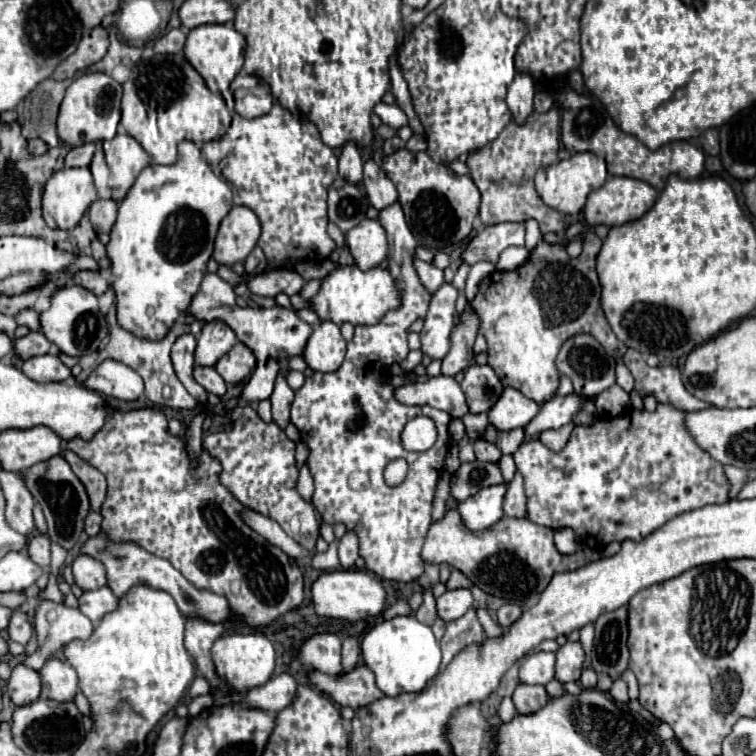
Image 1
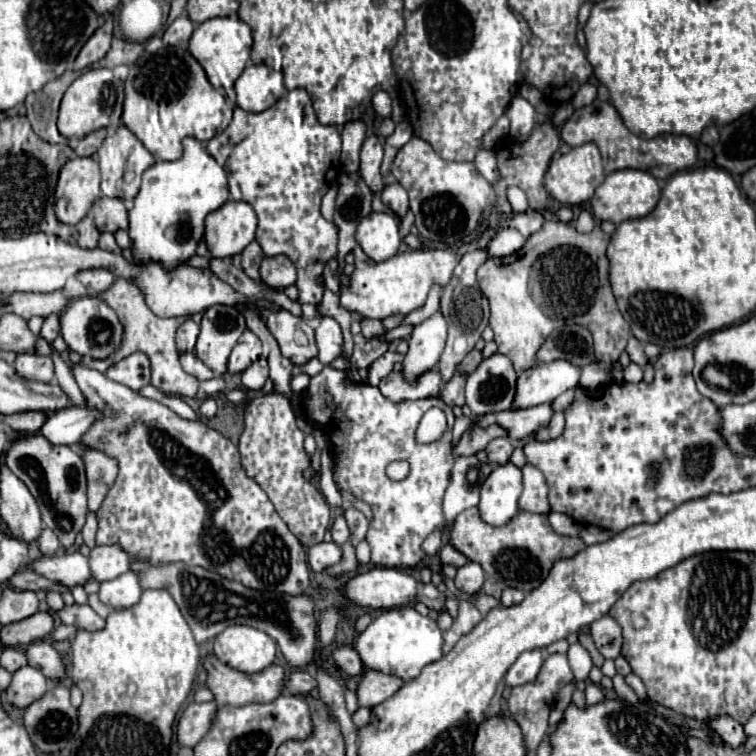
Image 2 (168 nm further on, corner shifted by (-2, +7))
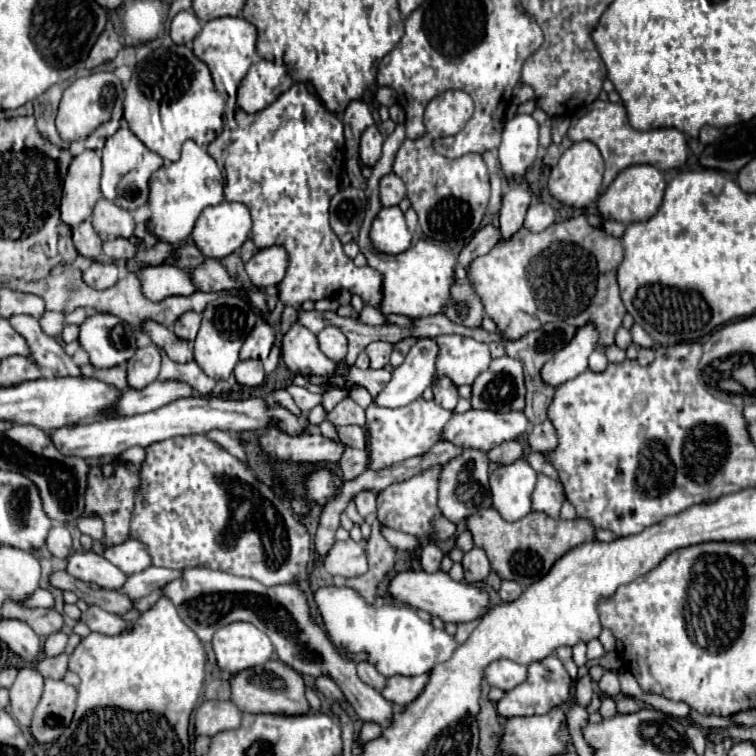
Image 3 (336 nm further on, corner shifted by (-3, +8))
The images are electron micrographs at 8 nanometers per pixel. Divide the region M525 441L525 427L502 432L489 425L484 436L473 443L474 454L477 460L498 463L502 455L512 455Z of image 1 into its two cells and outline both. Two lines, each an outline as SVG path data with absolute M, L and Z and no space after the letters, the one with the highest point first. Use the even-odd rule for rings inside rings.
M488 426L484 433L484 440L492 442L501 450L502 455L512 455L521 444L524 444L526 439L525 427L515 428L515 430L508 430L502 432Z
M484 437L479 438L473 443L474 454L477 460L485 462L496 462L501 459L502 453L495 444L484 440Z

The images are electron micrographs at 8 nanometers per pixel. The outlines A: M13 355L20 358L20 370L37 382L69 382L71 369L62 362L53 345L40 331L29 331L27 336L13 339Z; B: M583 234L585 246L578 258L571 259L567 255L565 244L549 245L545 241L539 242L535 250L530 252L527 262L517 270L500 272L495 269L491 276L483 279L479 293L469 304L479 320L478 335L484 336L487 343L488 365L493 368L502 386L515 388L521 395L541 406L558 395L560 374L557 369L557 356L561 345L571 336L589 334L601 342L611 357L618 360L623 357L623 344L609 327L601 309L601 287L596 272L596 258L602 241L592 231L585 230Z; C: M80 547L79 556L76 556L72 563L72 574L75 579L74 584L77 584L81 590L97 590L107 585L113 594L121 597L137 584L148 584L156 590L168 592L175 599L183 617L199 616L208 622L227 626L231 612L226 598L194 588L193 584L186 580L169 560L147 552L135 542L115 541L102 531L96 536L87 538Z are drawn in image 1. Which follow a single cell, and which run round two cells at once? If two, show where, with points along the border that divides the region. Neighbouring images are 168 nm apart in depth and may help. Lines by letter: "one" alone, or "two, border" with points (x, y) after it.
A: two, border (53, 351), (34, 355), (21, 362)
B: one
C: two, border (79, 555), (90, 555), (103, 566), (106, 584)

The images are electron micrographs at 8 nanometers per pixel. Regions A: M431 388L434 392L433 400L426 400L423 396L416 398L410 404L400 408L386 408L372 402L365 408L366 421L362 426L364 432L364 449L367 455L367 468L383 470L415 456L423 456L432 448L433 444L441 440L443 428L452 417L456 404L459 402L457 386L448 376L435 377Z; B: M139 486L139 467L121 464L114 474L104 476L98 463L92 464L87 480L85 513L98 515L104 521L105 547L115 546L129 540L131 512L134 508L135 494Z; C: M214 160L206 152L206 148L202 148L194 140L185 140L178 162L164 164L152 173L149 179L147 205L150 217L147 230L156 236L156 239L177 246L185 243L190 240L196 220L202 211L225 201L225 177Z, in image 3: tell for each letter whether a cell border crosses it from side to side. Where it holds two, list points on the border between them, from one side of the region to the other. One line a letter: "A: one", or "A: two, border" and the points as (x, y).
A: two, border (433, 398), (439, 405), (452, 411)
B: one
C: one

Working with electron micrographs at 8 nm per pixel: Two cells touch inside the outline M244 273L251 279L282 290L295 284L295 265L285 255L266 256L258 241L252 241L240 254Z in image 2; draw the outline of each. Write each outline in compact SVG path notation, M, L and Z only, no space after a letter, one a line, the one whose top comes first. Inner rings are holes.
M252 241L252 243L249 243L247 248L243 249L240 257L244 273L251 279L260 282L259 266L266 255L263 249L261 249L259 242Z
M285 255L266 256L259 266L260 282L282 290L295 284L297 272L295 265Z

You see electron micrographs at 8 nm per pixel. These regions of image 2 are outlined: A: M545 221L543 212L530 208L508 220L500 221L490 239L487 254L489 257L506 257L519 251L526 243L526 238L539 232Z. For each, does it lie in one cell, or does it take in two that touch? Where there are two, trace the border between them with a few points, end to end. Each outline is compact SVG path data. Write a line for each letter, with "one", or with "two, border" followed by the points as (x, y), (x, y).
A: two, border (495, 231), (504, 225), (512, 225), (525, 238)

